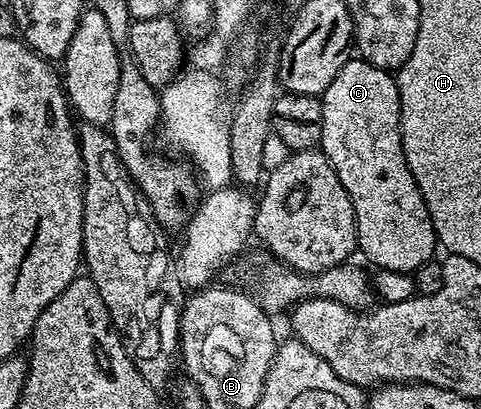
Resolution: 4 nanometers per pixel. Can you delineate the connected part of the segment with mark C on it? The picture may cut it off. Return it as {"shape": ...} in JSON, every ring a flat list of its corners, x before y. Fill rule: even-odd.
{"shape":[[362,58,348,59,341,66,337,78,323,91,323,117,321,118,321,150,333,166,341,186,349,194,355,211,357,248,375,263,376,269,388,268,394,272,414,273,428,263,437,249,435,227,429,210,421,198,421,190,405,162,403,139,399,129,401,102,395,76,386,68,373,66]]}

